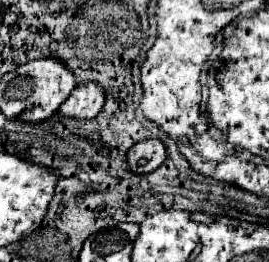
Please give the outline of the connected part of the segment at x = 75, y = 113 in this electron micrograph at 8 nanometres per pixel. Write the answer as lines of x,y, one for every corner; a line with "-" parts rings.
85,84
71,92
67,102
59,106
55,116
73,118
73,120
89,120
101,112
103,104
105,104
105,90
99,84

